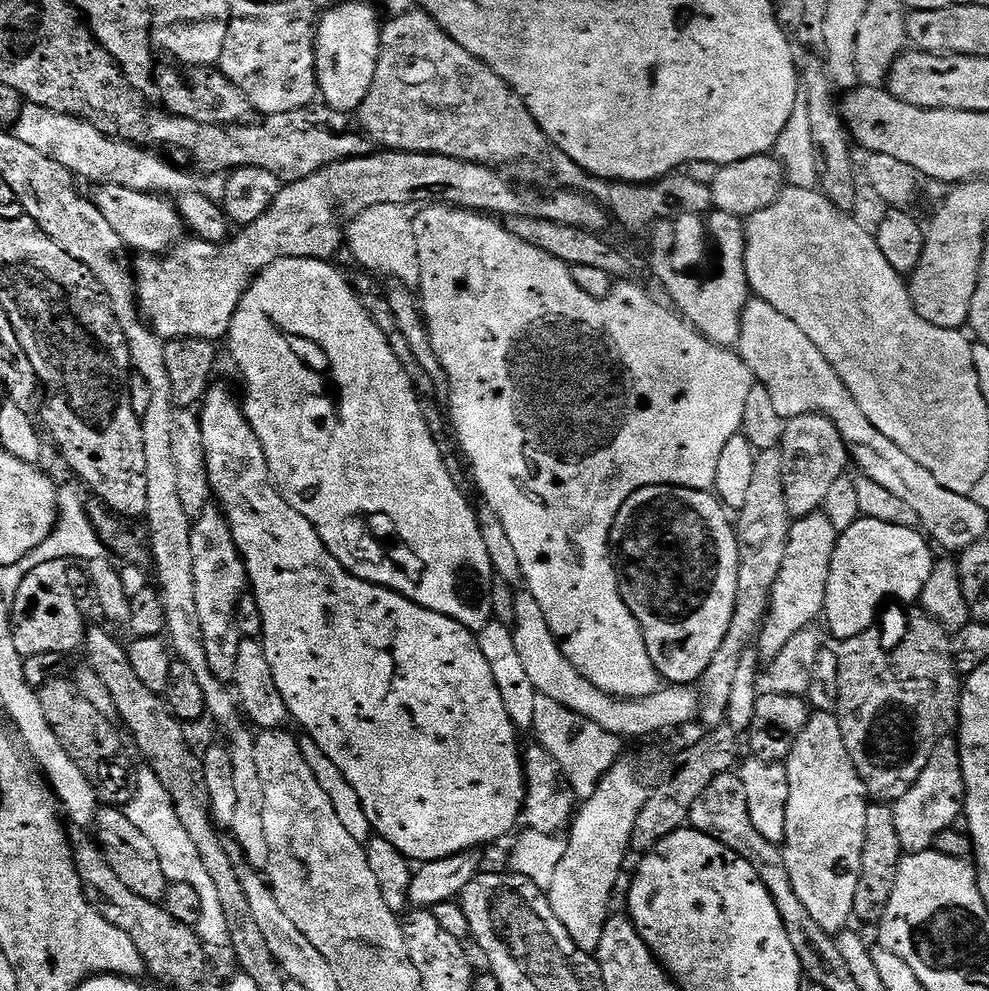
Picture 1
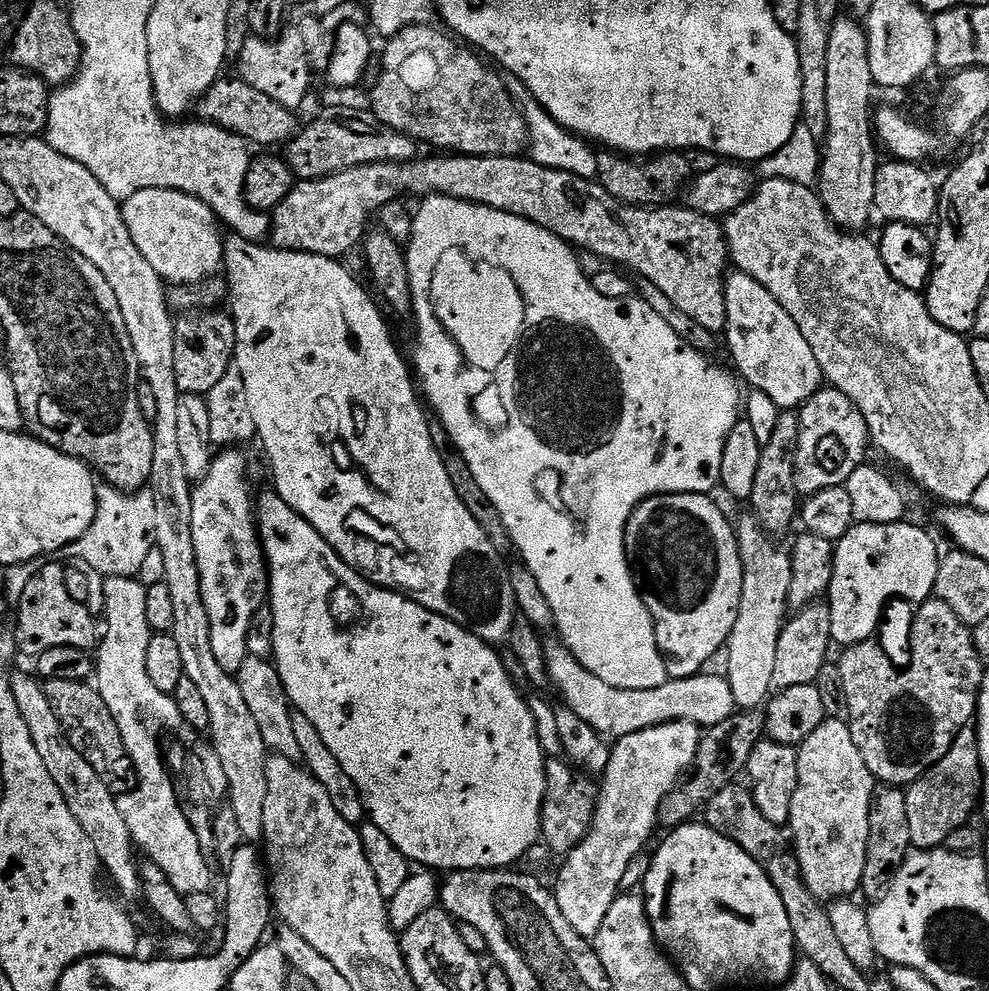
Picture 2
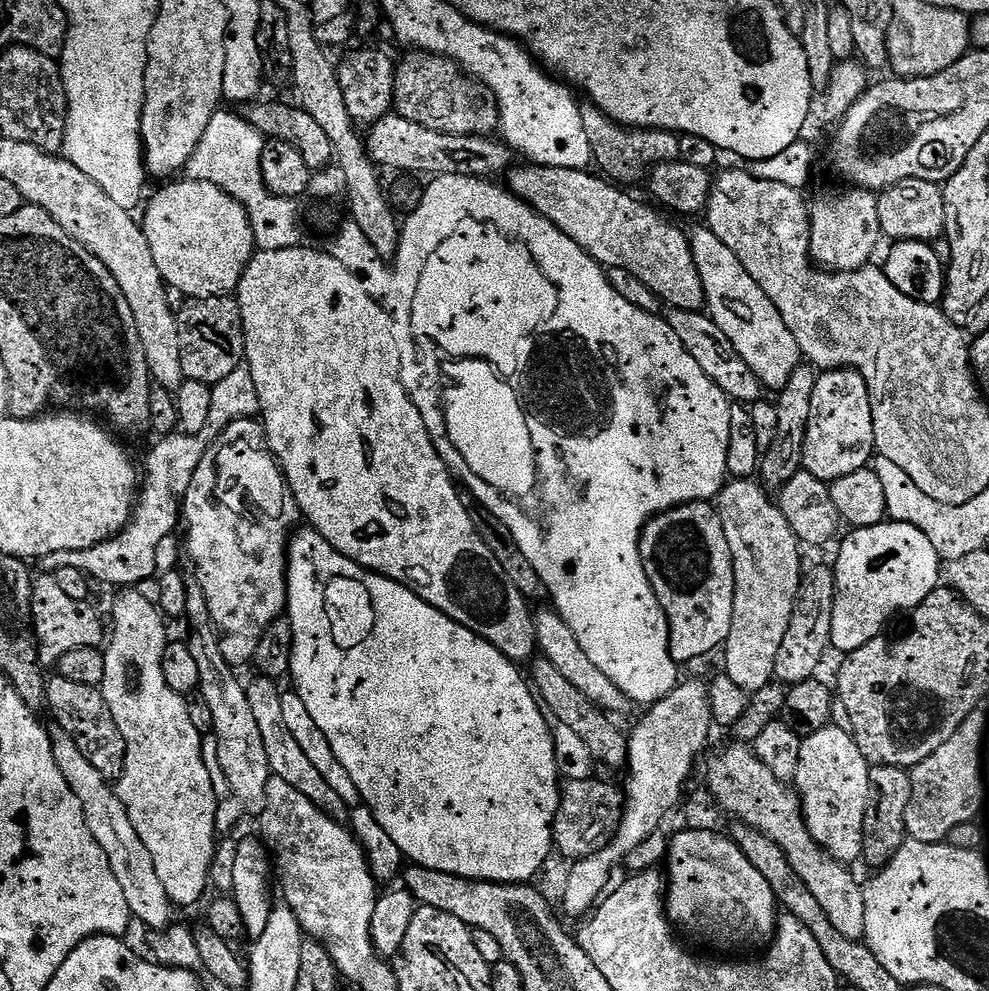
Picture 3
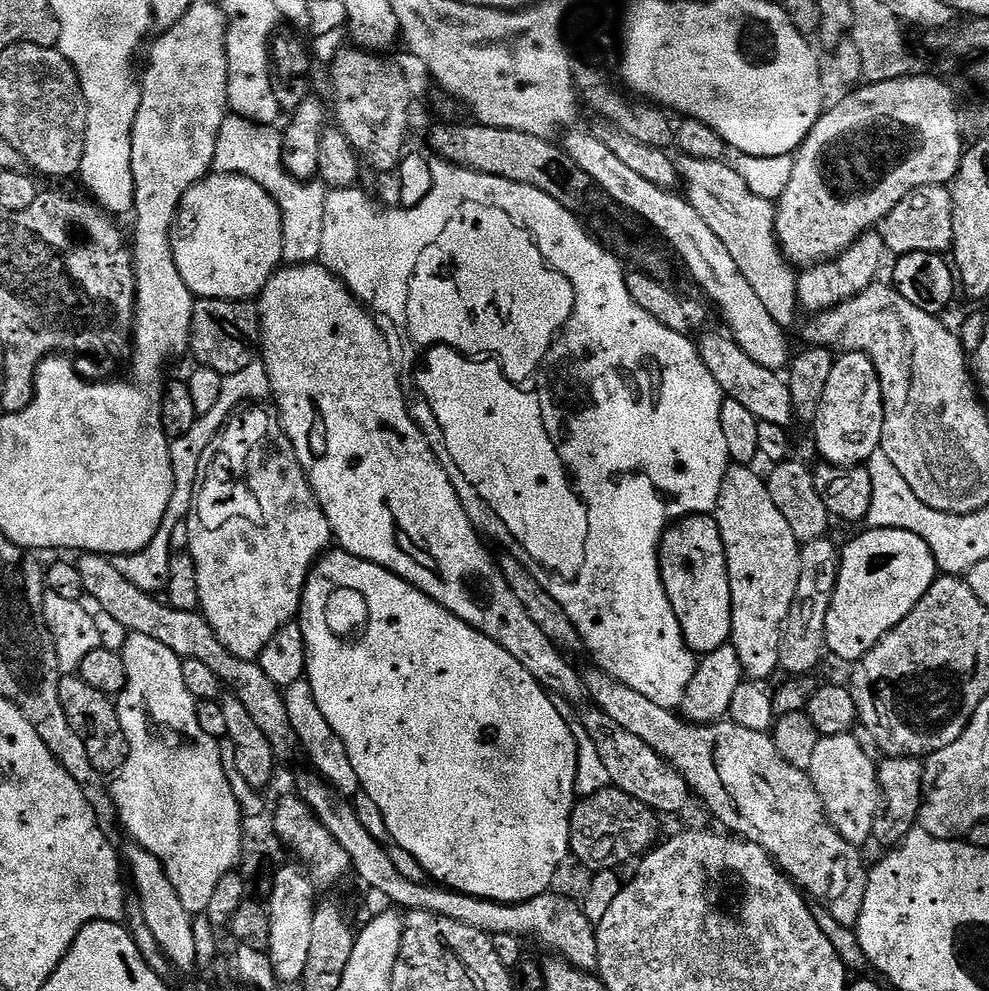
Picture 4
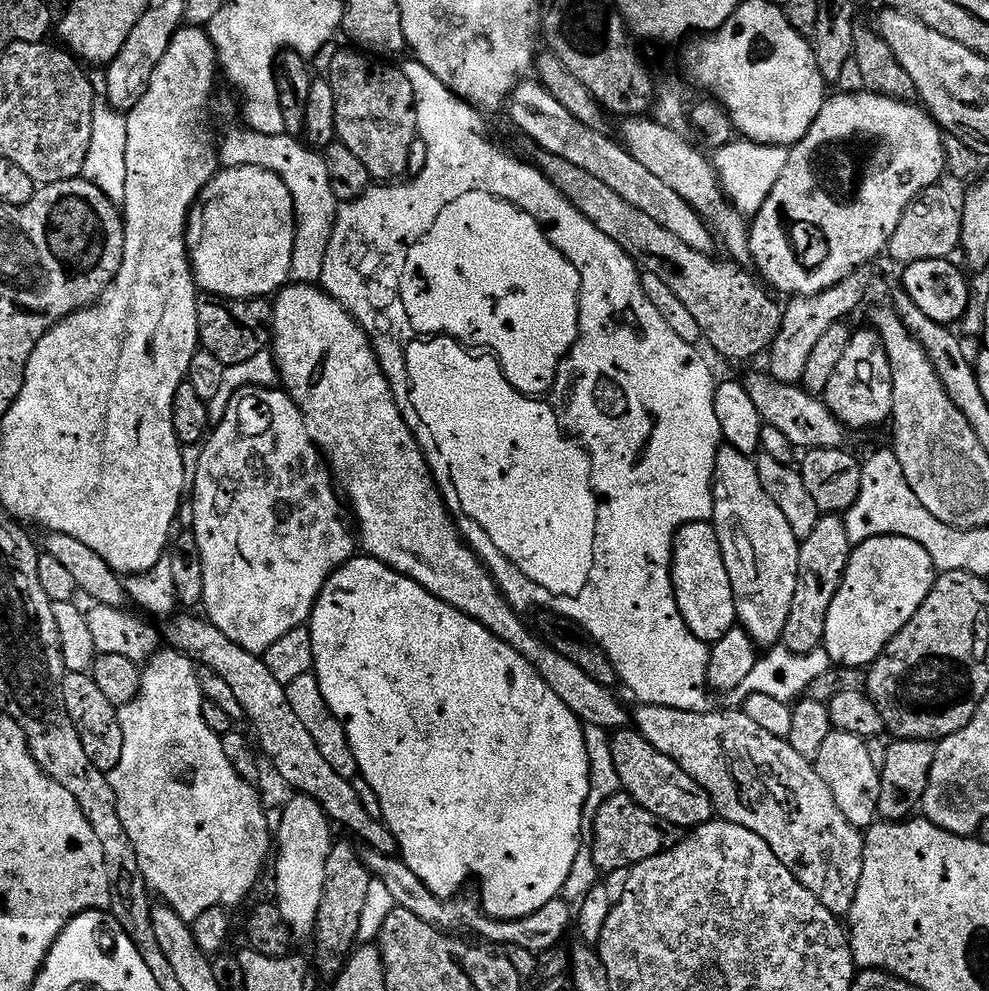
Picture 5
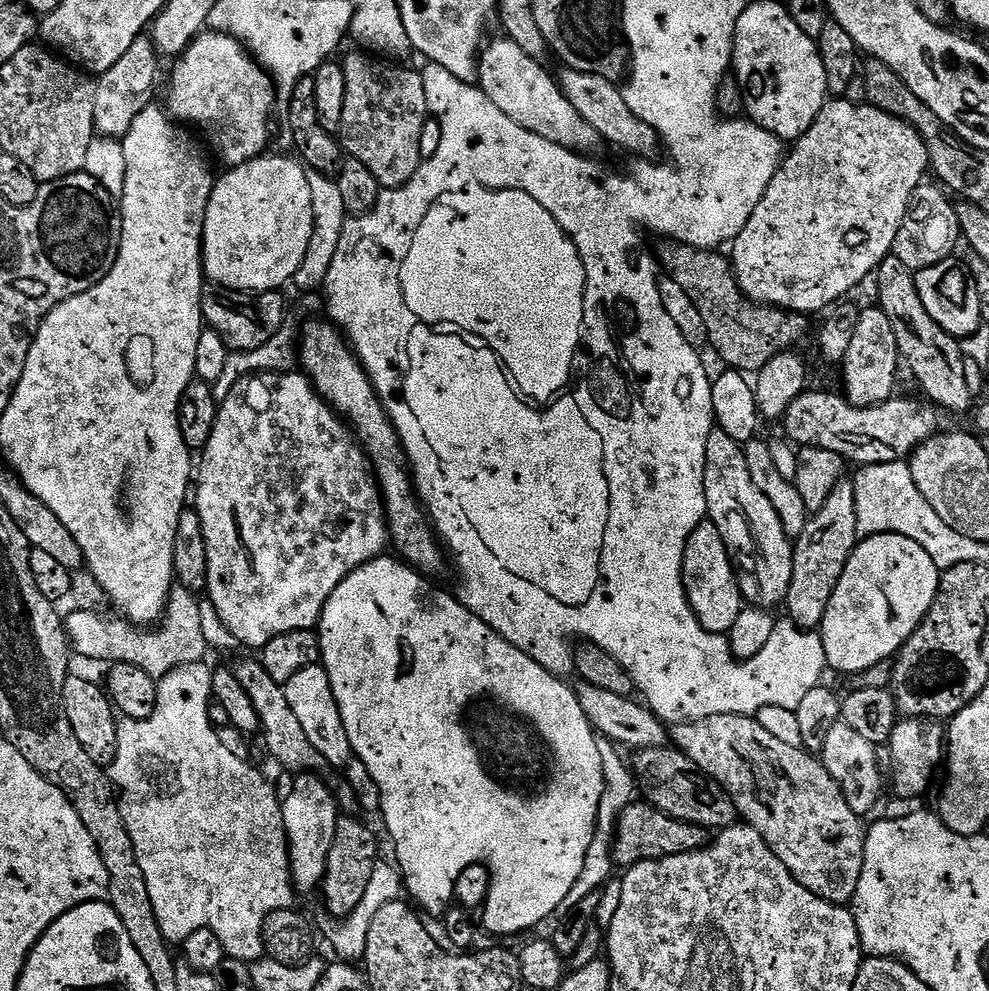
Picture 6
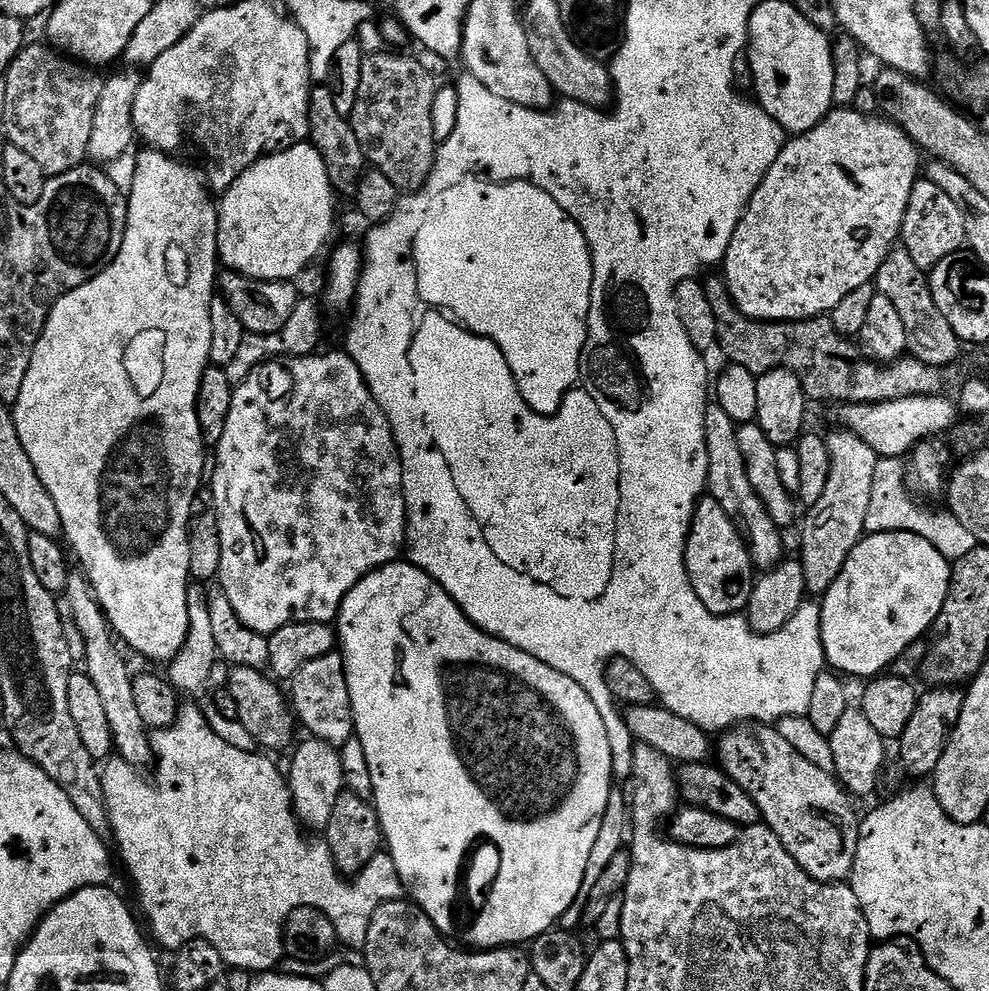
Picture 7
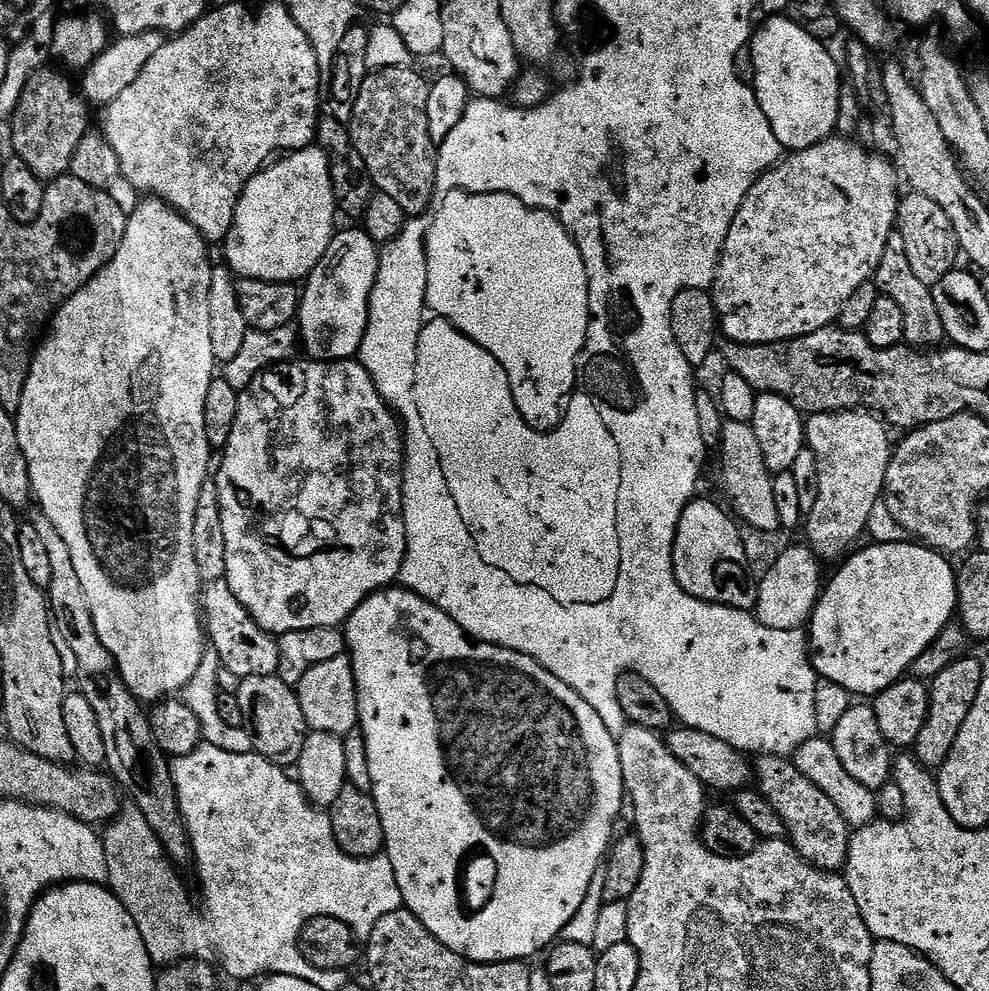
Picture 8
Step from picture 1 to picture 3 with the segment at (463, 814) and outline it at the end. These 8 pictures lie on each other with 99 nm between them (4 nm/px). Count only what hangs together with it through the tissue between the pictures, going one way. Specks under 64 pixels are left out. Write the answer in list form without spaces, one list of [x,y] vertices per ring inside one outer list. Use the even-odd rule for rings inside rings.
[[[311,526],[302,528],[288,542],[288,603],[286,605],[286,617],[293,630],[290,679],[292,678],[293,682],[296,683],[293,684],[294,691],[298,694],[298,698],[302,698],[302,702],[306,702],[306,710],[310,710],[318,730],[322,730],[322,734],[326,734],[326,742],[330,742],[330,750],[334,750],[338,762],[342,762],[342,766],[346,766],[350,778],[354,778],[354,786],[358,786],[358,794],[361,801],[374,814],[374,818],[378,818],[378,826],[382,826],[382,830],[386,830],[386,834],[390,834],[390,838],[394,838],[394,842],[398,842],[398,846],[404,851],[405,857],[413,865],[429,868],[430,870],[442,870],[451,876],[461,876],[464,880],[484,880],[487,884],[528,884],[535,881],[532,879],[539,874],[540,867],[548,860],[548,855],[553,855],[554,852],[552,824],[556,821],[556,815],[560,809],[562,777],[558,770],[558,758],[554,748],[552,727],[548,724],[548,716],[533,689],[533,685],[526,679],[525,673],[523,676],[516,669],[519,667],[513,661],[506,659],[494,646],[490,646],[490,642],[486,642],[478,634],[466,630],[460,624],[455,624],[449,616],[442,614],[437,608],[427,604],[426,601],[418,599],[409,588],[403,588],[398,582],[387,580],[385,576],[379,576],[376,572],[370,572],[360,564],[354,563],[350,558],[346,558],[334,546],[330,546],[330,542],[326,542],[326,538],[322,538],[322,534],[316,531],[315,528]]]

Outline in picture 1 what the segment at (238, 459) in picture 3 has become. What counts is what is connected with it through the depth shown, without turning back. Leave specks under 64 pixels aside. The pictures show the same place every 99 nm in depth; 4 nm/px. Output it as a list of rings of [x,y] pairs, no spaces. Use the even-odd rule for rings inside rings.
[[[209,506],[203,516],[195,517],[190,550],[194,550],[194,598],[198,602],[198,622],[202,622],[202,642],[206,648],[206,662],[210,664],[214,678],[232,682],[234,666],[238,662],[238,646],[242,639],[236,628],[236,608],[239,606],[241,597],[245,595],[249,583],[244,559],[240,557],[240,544],[227,515],[222,514],[219,507]]]

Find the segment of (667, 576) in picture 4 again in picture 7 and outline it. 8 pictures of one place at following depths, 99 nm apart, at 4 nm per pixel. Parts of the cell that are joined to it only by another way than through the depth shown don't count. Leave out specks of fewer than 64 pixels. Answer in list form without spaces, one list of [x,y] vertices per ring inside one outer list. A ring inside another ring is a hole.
[[[709,498],[701,499],[692,516],[688,530],[688,541],[684,547],[684,570],[687,583],[692,583],[692,592],[700,599],[699,607],[717,618],[732,618],[743,613],[748,606],[748,595],[752,593],[754,575],[748,569],[750,553],[745,541],[736,537],[736,528],[728,521],[728,516]]]

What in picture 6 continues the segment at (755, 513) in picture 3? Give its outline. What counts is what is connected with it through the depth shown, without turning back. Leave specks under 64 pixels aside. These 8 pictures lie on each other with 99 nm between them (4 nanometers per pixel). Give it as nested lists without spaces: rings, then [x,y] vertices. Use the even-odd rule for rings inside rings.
[[[713,427],[710,438],[706,438],[706,474],[704,475],[704,489],[706,490],[706,506],[708,507],[708,516],[710,523],[718,526],[718,534],[722,534],[722,542],[726,542],[726,550],[728,555],[732,557],[733,565],[736,569],[736,580],[740,583],[740,595],[744,597],[749,605],[762,608],[765,610],[775,609],[775,604],[783,605],[788,598],[788,591],[790,590],[790,582],[794,574],[794,562],[792,561],[792,549],[794,547],[793,541],[786,534],[786,530],[782,526],[782,520],[779,517],[778,510],[774,510],[774,506],[770,504],[768,497],[762,495],[758,486],[754,484],[754,479],[751,478],[750,469],[746,466],[746,458],[744,457],[744,449],[738,442],[734,442],[734,438],[730,438],[730,434],[726,434],[721,428]],[[756,511],[760,516],[759,524],[766,528],[768,527],[768,537],[760,538],[757,528],[754,526],[752,519],[756,516]]]

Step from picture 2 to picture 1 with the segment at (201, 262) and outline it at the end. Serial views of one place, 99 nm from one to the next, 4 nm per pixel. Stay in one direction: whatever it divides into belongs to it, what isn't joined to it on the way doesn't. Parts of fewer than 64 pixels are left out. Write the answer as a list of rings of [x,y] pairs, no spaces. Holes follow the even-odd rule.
[[[104,184],[95,191],[96,208],[110,226],[110,230],[118,234],[125,249],[133,248],[136,254],[164,254],[175,248],[185,235],[186,229],[179,211],[173,205],[171,208],[164,201],[167,199],[159,195],[130,190],[117,184]]]

